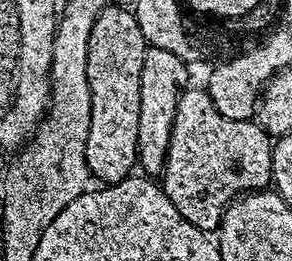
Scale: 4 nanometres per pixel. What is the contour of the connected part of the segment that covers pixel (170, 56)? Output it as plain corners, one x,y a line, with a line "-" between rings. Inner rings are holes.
149,47
143,57
143,77
141,78
141,89
139,99
139,141
137,142
137,158
139,167
146,176
157,177
164,172
165,158
171,145
171,129
175,121
177,106
181,100
182,91
186,90
189,79
189,71
186,60
181,59
175,53
169,53
167,49

